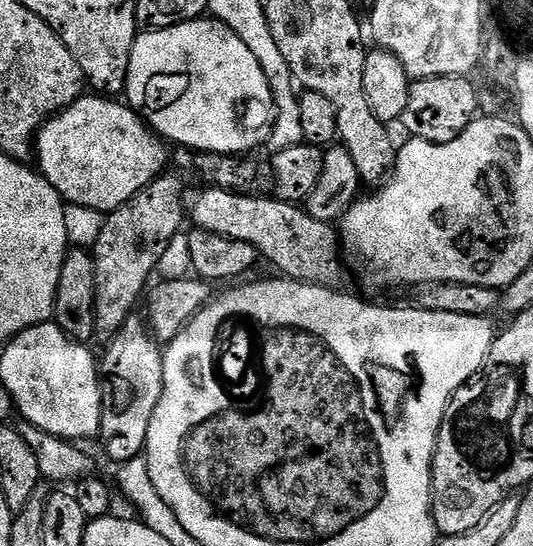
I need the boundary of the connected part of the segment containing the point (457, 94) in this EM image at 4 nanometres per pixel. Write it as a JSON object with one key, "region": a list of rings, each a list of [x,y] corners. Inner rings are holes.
{"region":[[[435,76],[415,81],[402,117],[407,135],[435,144],[454,142],[454,138],[458,138],[458,134],[462,134],[478,116],[480,97],[470,81],[468,76]]]}

